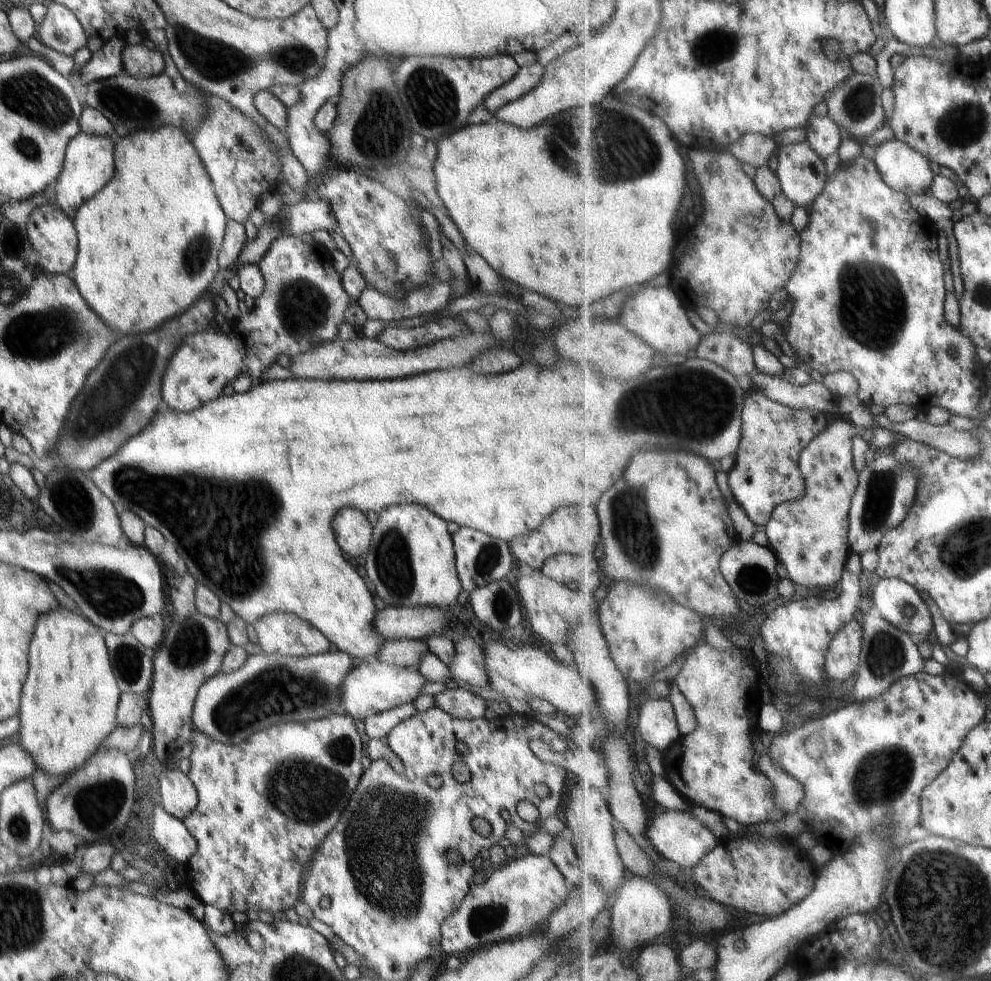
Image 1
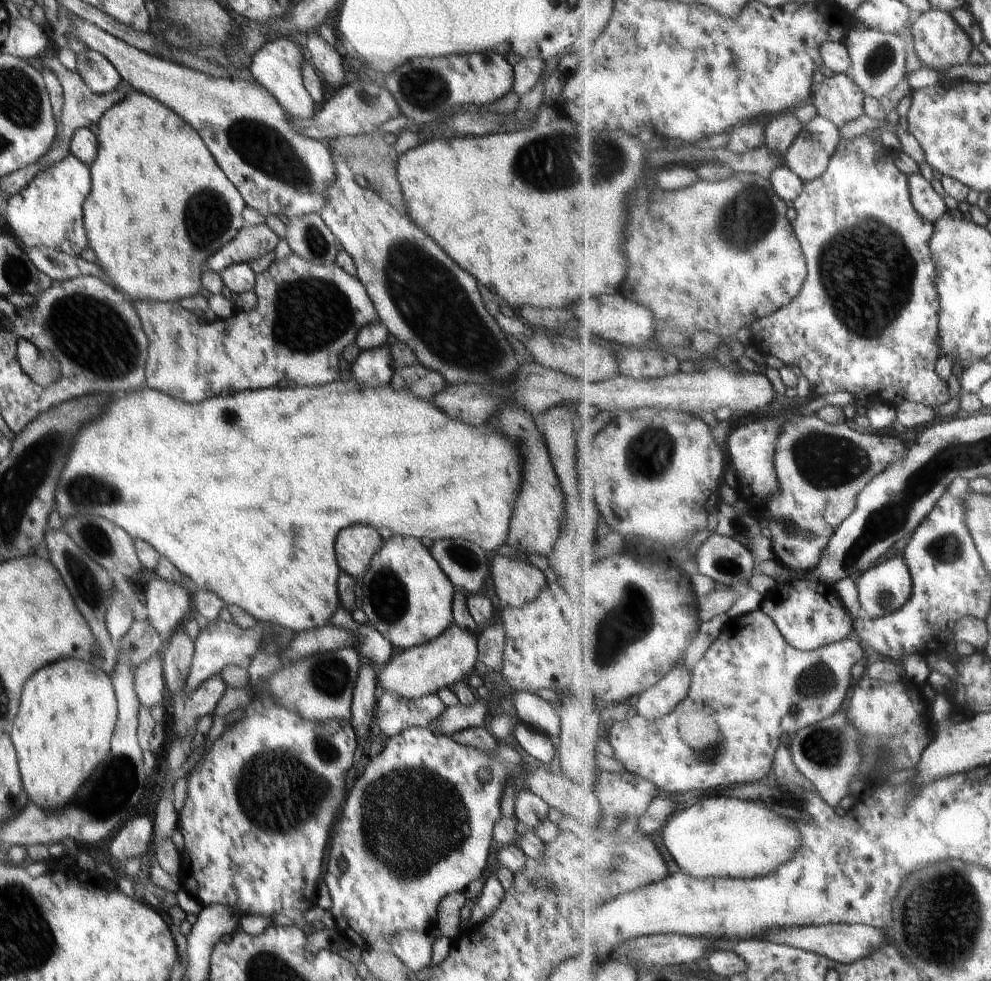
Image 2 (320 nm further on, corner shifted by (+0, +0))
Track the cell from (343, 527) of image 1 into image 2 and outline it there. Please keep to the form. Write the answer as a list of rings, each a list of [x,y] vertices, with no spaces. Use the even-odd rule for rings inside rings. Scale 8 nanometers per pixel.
[[[350,526],[340,530],[336,538],[335,555],[341,572],[354,578],[362,576],[382,543],[378,531],[370,526]]]

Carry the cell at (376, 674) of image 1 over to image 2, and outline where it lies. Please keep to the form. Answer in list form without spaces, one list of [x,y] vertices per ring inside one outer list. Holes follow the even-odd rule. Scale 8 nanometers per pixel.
[[[452,623],[446,632],[428,644],[400,651],[391,658],[380,671],[379,682],[386,691],[392,691],[402,698],[413,699],[438,693],[444,687],[450,687],[462,681],[466,674],[475,672],[479,650],[477,633]]]

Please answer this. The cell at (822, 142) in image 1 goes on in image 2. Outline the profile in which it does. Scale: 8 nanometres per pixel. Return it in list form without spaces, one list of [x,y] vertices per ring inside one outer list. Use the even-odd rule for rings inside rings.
[[[835,73],[817,87],[813,104],[818,108],[818,114],[842,128],[867,114],[866,97],[867,94],[857,85],[851,73]]]

